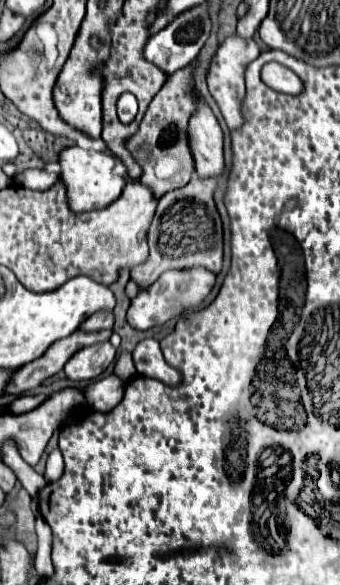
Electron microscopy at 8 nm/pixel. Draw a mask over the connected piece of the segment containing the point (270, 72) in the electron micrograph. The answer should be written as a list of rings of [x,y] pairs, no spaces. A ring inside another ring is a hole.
[[[263,67],[261,81],[271,89],[281,89],[283,93],[301,93],[301,79],[293,75],[287,67]]]

